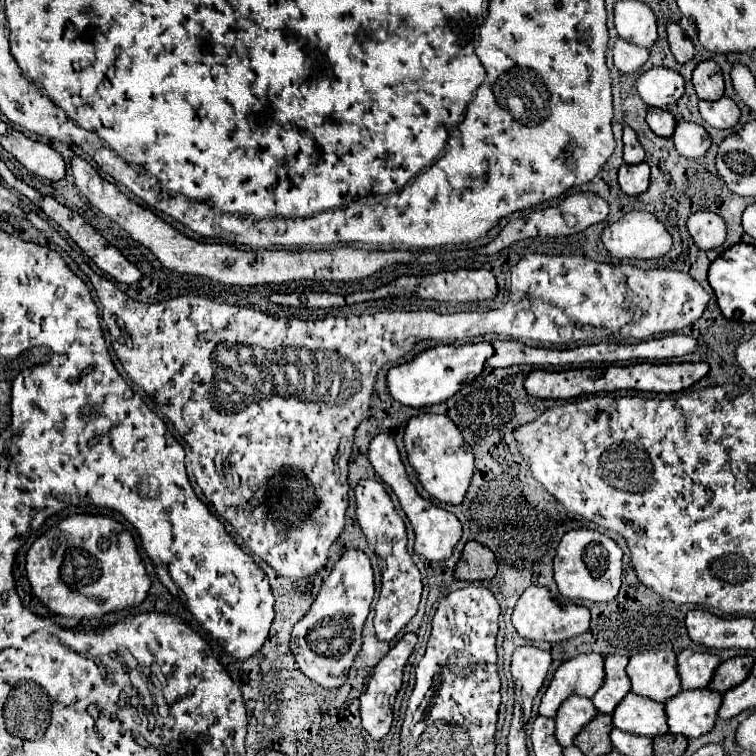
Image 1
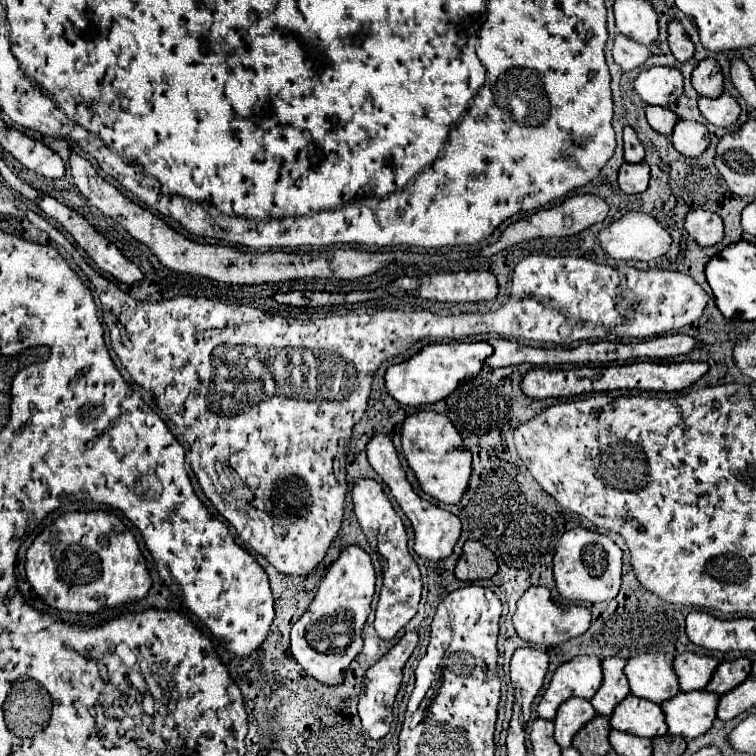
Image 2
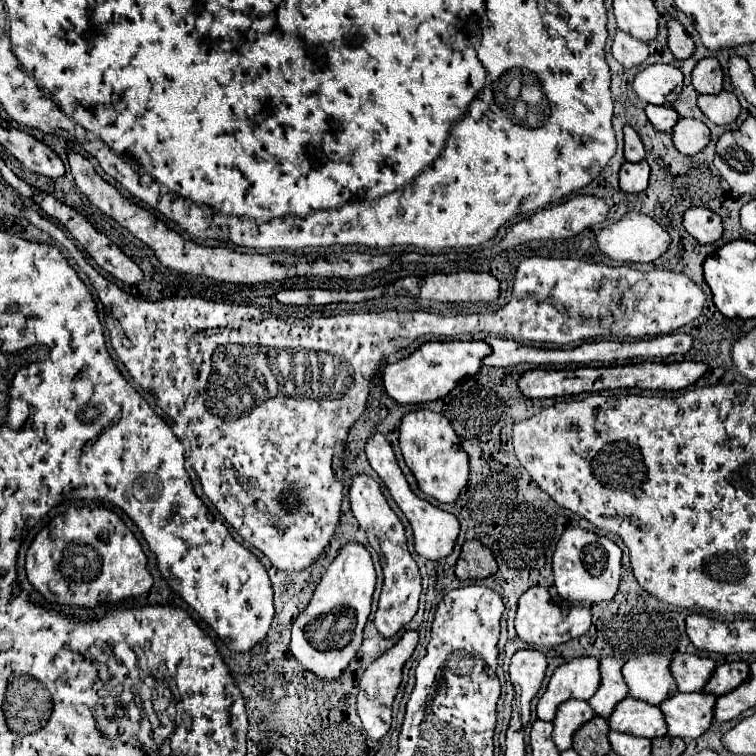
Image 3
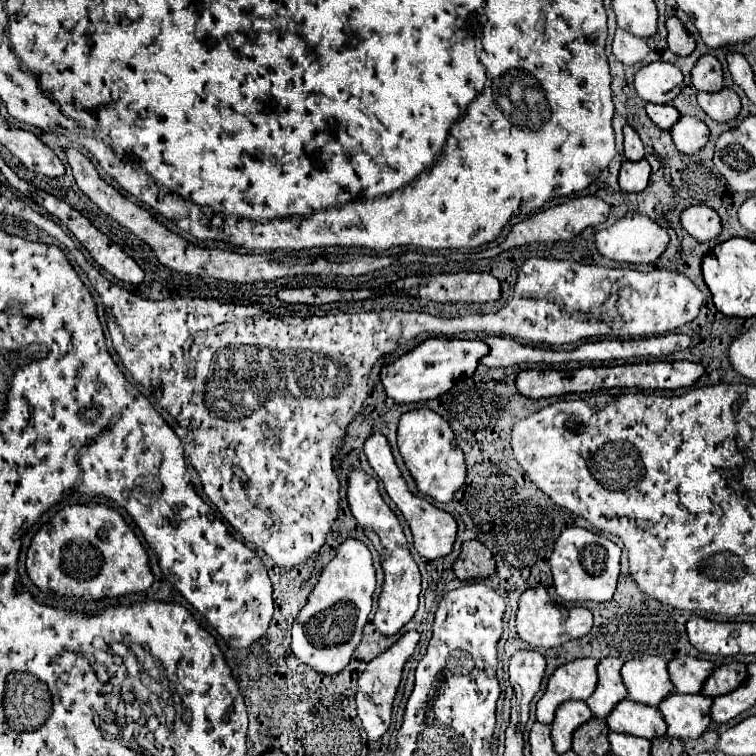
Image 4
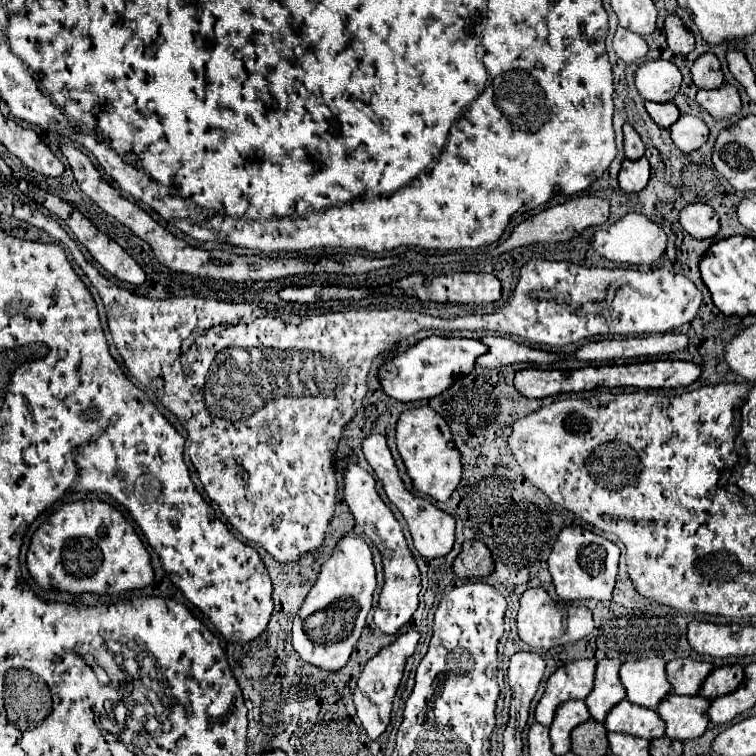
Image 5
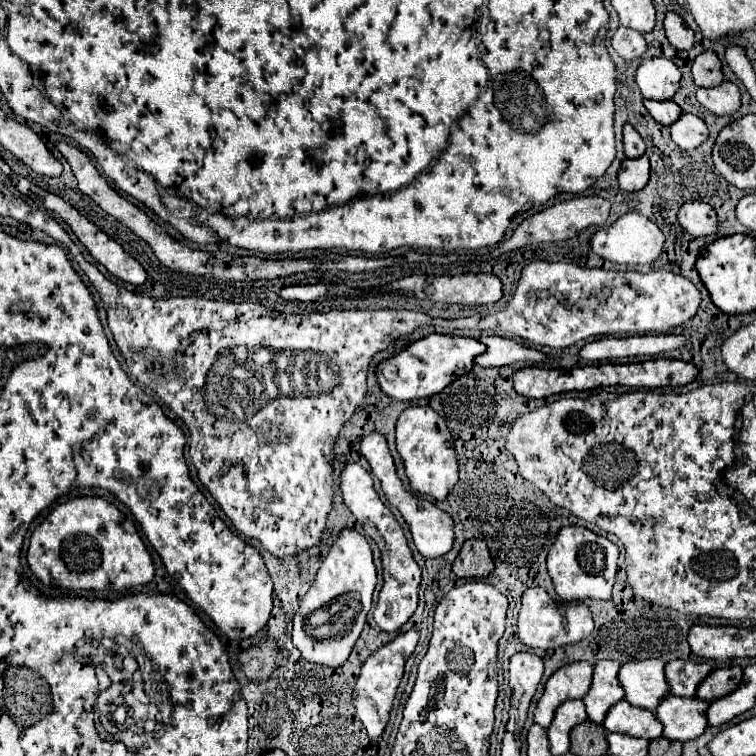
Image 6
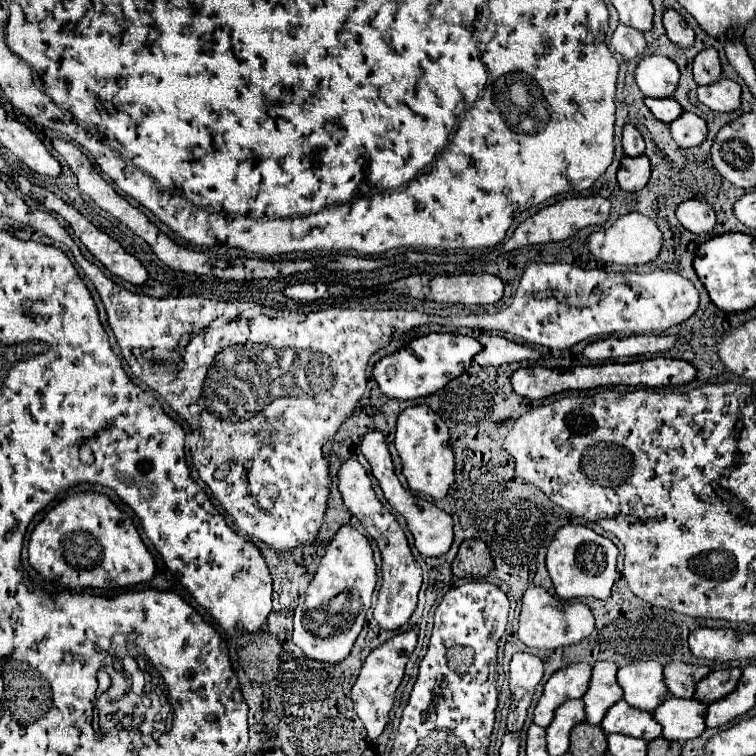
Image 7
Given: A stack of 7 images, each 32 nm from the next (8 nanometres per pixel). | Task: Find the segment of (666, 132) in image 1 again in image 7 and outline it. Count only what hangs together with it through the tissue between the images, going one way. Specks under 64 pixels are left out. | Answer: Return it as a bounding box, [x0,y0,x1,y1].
[644,98,684,124]

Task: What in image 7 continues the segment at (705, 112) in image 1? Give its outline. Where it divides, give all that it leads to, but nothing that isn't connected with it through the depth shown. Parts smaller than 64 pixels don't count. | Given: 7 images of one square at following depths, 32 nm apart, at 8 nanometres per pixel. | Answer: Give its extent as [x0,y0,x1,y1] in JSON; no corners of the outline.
[698,78,740,112]

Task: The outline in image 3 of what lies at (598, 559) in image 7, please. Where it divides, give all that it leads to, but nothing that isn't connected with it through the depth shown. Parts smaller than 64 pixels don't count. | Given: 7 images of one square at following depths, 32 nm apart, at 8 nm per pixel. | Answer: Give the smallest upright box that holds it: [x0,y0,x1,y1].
[552,528,622,602]

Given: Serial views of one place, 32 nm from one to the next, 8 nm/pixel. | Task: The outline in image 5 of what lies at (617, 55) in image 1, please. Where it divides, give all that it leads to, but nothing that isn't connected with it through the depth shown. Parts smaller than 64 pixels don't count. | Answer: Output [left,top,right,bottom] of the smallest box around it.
[612,28,648,64]

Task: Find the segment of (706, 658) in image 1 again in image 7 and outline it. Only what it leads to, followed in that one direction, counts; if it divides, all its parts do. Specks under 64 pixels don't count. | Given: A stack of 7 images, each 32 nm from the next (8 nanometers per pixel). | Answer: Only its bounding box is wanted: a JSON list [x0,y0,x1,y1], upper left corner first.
[664,662,708,698]

